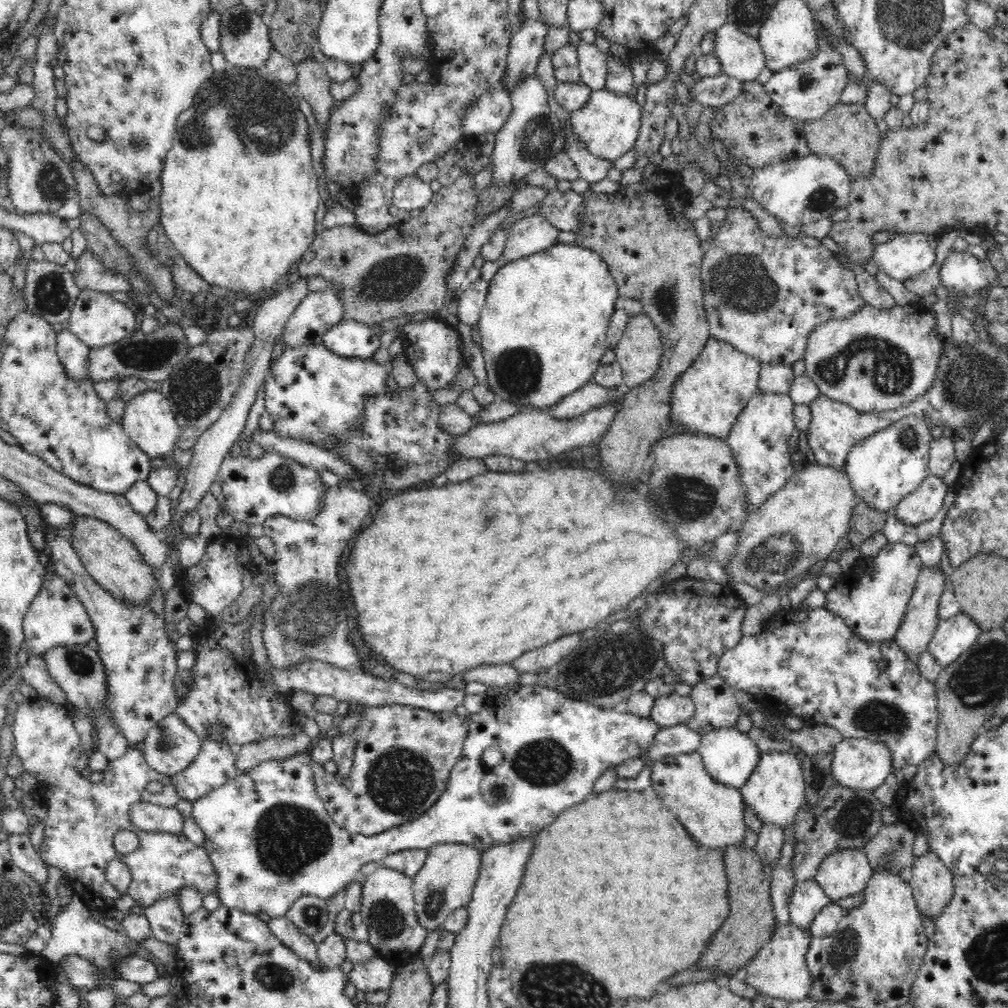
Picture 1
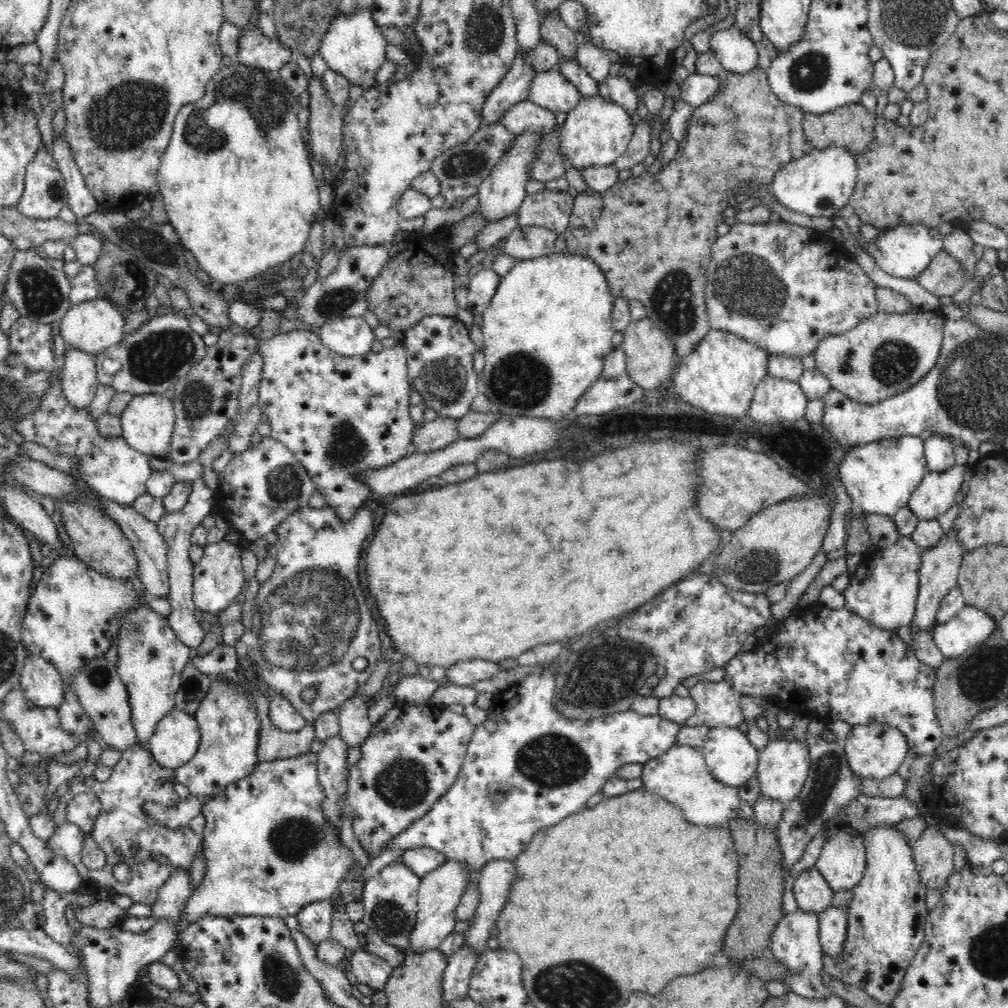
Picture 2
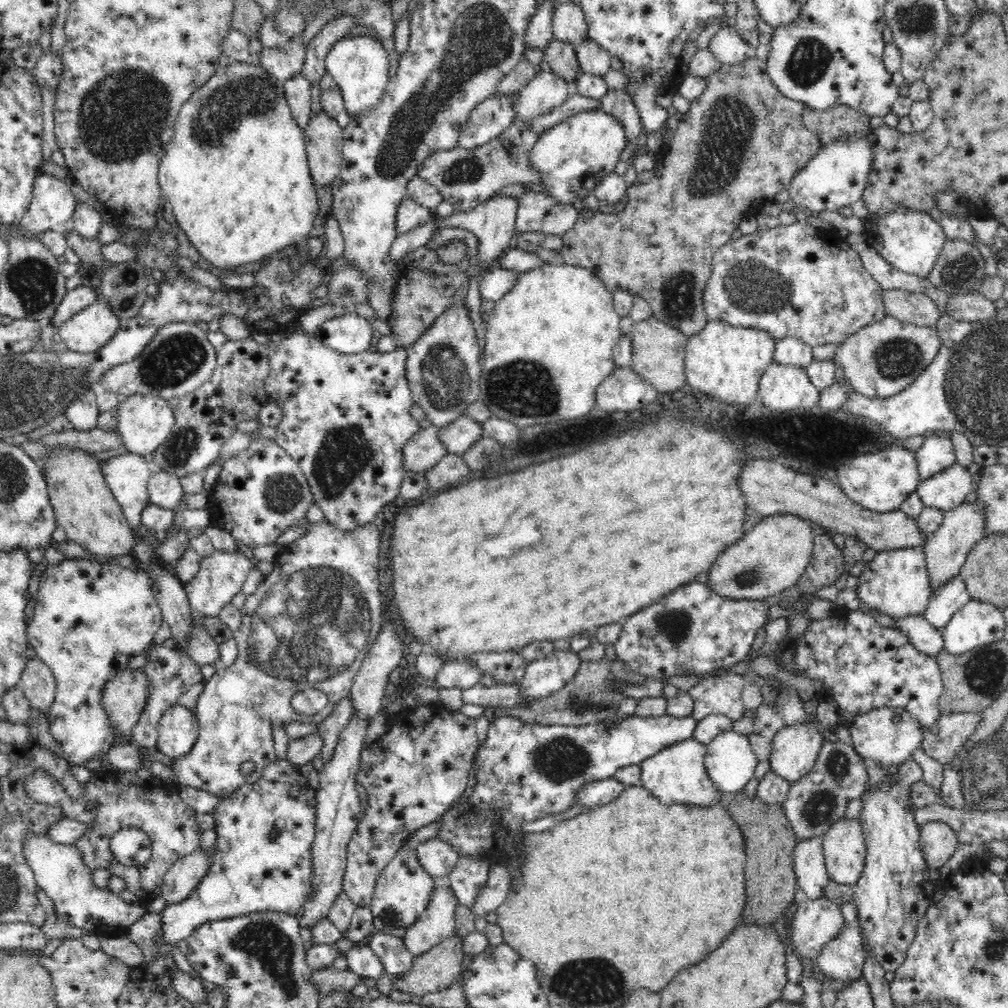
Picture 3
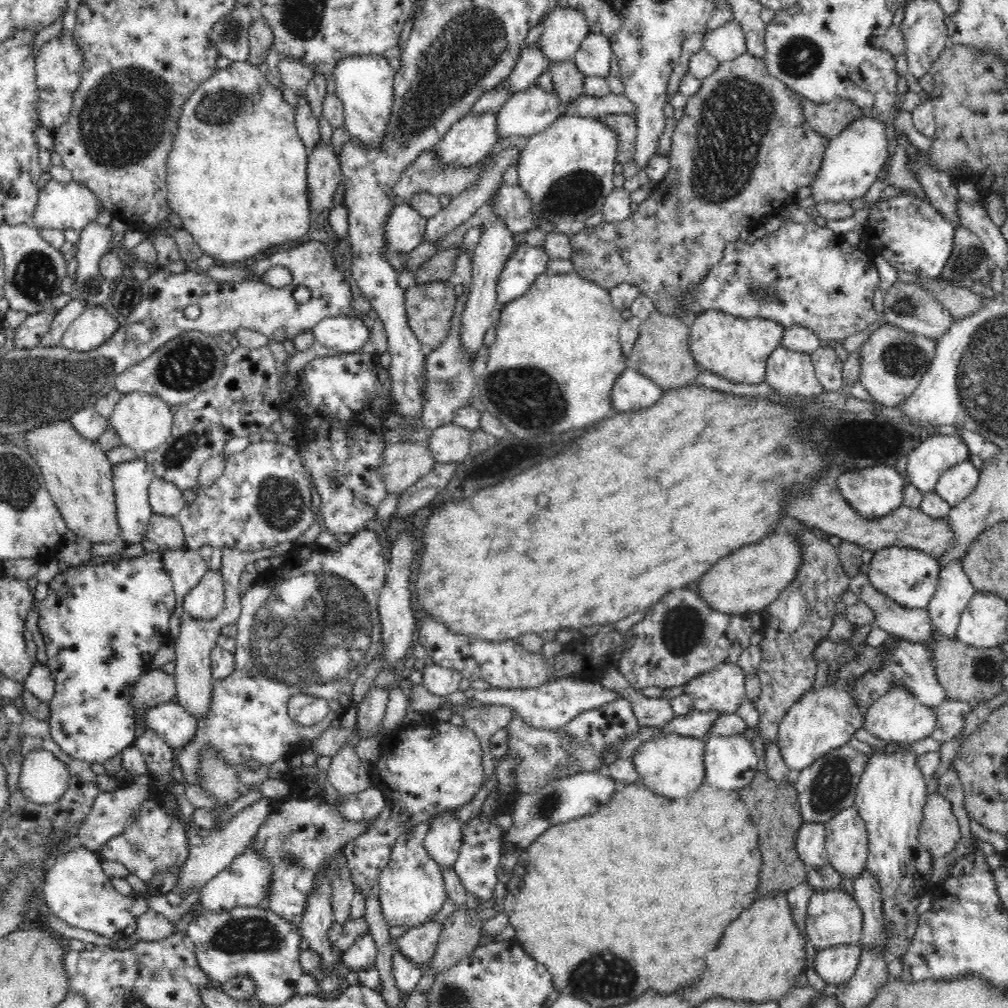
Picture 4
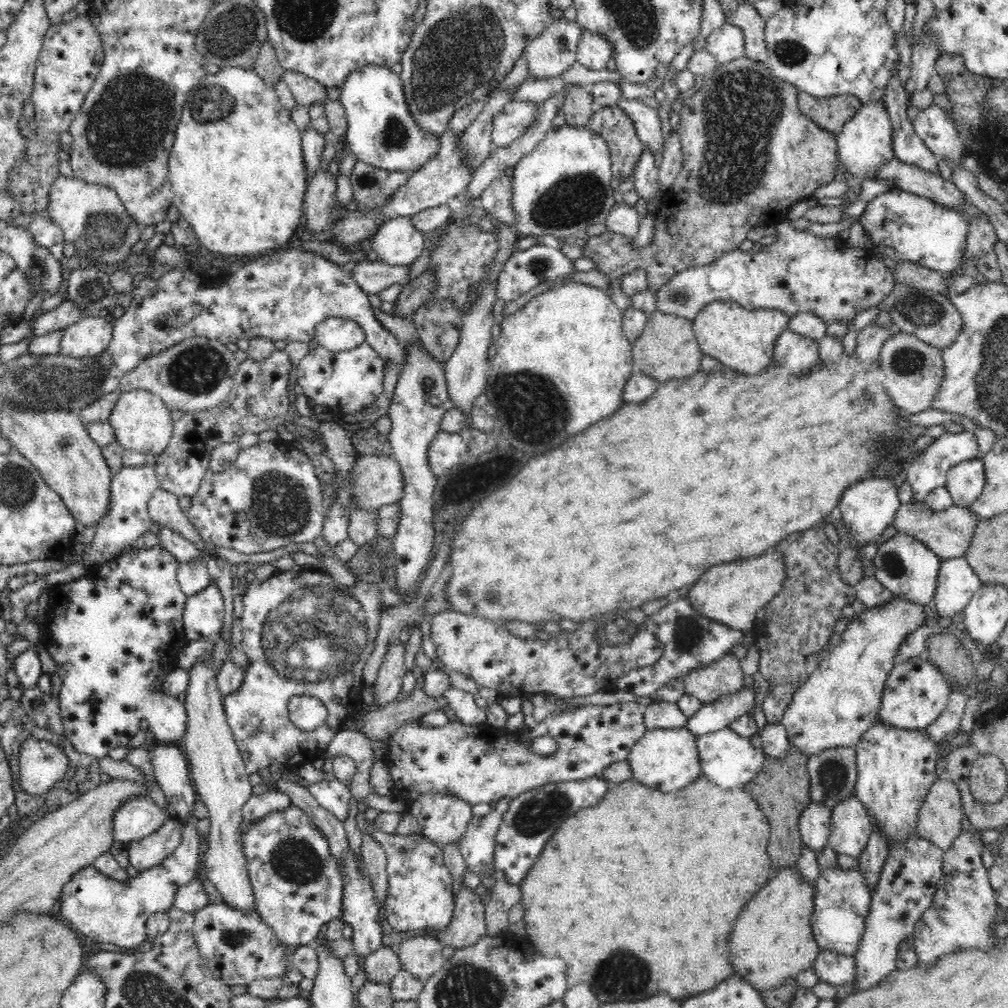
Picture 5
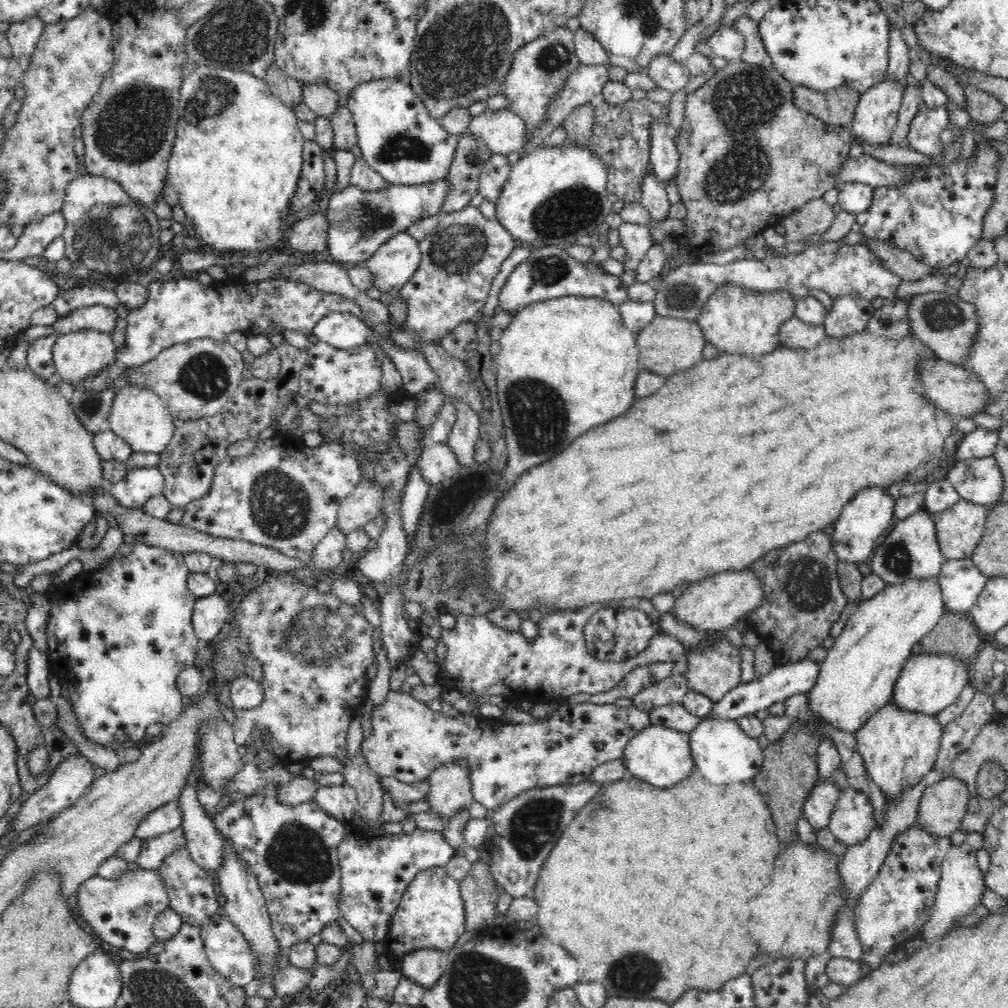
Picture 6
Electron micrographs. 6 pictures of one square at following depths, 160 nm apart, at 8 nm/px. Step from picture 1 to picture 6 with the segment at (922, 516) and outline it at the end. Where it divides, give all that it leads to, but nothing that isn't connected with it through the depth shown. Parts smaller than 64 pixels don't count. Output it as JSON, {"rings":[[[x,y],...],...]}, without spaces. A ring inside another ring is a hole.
{"rings":[[[992,455],[956,462],[947,473],[947,479],[961,499],[984,506],[1000,504],[1004,479]]]}

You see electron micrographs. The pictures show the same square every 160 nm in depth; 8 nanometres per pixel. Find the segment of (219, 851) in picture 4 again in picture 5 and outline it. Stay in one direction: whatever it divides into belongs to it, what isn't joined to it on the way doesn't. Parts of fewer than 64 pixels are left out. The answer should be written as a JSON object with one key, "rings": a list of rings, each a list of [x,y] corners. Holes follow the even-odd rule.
{"rings":[[[260,790],[253,794],[243,806],[241,822],[252,824],[256,820],[262,820],[264,815],[272,811],[284,811],[292,802],[287,794],[278,790]]]}

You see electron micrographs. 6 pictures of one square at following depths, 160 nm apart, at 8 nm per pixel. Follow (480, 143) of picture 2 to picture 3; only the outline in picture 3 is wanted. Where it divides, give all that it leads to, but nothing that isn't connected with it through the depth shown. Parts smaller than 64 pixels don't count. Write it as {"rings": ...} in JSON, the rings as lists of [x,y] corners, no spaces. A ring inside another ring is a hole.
{"rings":[[[515,118],[502,134],[474,150],[458,145],[452,150],[434,152],[432,156],[428,156],[417,176],[430,181],[440,191],[443,200],[452,204],[454,212],[465,213],[485,203],[492,194],[508,184],[518,183],[538,188],[541,172],[531,164],[530,157],[538,137],[524,121]]]}

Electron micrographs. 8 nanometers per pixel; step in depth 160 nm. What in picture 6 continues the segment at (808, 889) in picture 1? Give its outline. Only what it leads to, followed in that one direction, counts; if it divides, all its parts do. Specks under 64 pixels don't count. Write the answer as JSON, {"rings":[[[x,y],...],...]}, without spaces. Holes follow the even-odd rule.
{"rings":[[[819,780],[810,792],[803,806],[803,817],[812,825],[815,832],[829,826],[832,811],[839,799],[840,789],[834,782]]]}

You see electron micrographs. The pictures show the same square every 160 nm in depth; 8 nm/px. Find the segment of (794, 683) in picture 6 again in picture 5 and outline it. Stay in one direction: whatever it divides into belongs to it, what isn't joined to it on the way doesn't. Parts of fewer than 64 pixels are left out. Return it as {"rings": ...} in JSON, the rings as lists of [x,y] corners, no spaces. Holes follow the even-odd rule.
{"rings":[[[742,688],[736,694],[722,696],[720,700],[702,705],[692,717],[687,718],[686,728],[696,736],[714,732],[729,724],[743,714],[750,713],[754,706],[753,689]]]}

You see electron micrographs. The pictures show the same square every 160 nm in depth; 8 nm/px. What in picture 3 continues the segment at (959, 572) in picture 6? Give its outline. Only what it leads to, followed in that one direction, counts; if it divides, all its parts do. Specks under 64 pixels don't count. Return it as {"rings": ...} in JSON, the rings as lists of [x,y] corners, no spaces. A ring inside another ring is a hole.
{"rings":[[[958,576],[932,594],[924,615],[930,624],[941,630],[948,624],[952,615],[966,606],[970,599],[966,584]]]}

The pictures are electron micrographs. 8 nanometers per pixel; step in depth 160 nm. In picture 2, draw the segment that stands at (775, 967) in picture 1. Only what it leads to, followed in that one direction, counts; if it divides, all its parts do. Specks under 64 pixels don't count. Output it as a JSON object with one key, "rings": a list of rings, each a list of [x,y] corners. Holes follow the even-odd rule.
{"rings":[[[801,910],[785,914],[771,934],[771,942],[767,948],[767,954],[771,954],[776,962],[781,962],[787,970],[790,970],[786,971],[787,975],[782,980],[784,985],[790,987],[790,993],[816,1000],[831,996],[820,975],[823,970],[824,952],[820,942],[818,915],[818,912],[802,912]]]}

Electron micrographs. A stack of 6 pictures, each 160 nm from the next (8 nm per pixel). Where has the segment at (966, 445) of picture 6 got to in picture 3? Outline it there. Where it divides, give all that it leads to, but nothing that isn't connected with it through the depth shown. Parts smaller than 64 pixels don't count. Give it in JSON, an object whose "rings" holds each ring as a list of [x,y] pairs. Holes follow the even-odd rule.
{"rings":[[[933,435],[925,438],[916,451],[920,480],[926,480],[956,463],[952,439]]]}

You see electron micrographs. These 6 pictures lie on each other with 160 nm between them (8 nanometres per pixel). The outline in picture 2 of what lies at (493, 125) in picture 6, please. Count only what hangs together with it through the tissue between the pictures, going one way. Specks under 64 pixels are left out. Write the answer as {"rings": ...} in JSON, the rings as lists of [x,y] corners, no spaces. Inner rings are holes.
{"rings":[[[556,66],[534,77],[528,101],[552,112],[567,113],[576,108],[581,98],[577,87],[564,78]]]}

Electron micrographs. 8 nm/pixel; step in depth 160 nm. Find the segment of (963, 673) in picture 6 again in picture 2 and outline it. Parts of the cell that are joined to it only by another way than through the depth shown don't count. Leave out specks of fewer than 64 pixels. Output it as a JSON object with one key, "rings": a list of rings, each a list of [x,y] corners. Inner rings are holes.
{"rings":[[[868,724],[868,726],[852,726],[843,743],[845,750],[845,762],[849,769],[860,780],[864,778],[875,778],[882,780],[892,774],[896,774],[898,767],[909,758],[907,738],[893,726],[887,724]]]}

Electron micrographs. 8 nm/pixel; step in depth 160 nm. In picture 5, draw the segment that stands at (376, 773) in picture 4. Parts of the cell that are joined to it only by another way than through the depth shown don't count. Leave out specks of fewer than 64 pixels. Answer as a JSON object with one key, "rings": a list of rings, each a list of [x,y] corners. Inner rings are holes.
{"rings":[[[636,701],[610,706],[582,705],[546,718],[533,729],[524,726],[515,732],[496,729],[486,722],[466,725],[456,721],[441,727],[425,727],[420,719],[410,720],[390,736],[388,755],[383,762],[394,783],[390,798],[404,800],[408,808],[428,792],[457,796],[471,805],[490,804],[504,797],[512,800],[524,791],[550,782],[600,776],[611,764],[627,759],[632,746],[646,731]],[[548,735],[556,740],[557,751],[551,757],[540,757],[532,751],[532,741]]]}

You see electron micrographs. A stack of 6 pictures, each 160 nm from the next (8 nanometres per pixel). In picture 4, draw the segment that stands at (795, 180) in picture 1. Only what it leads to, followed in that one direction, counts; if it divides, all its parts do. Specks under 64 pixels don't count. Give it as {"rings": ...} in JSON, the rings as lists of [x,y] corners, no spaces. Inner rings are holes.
{"rings":[[[867,116],[854,120],[836,138],[829,139],[822,166],[809,186],[811,197],[815,198],[817,203],[852,201],[855,198],[864,198],[888,162],[887,144],[884,122]]]}

